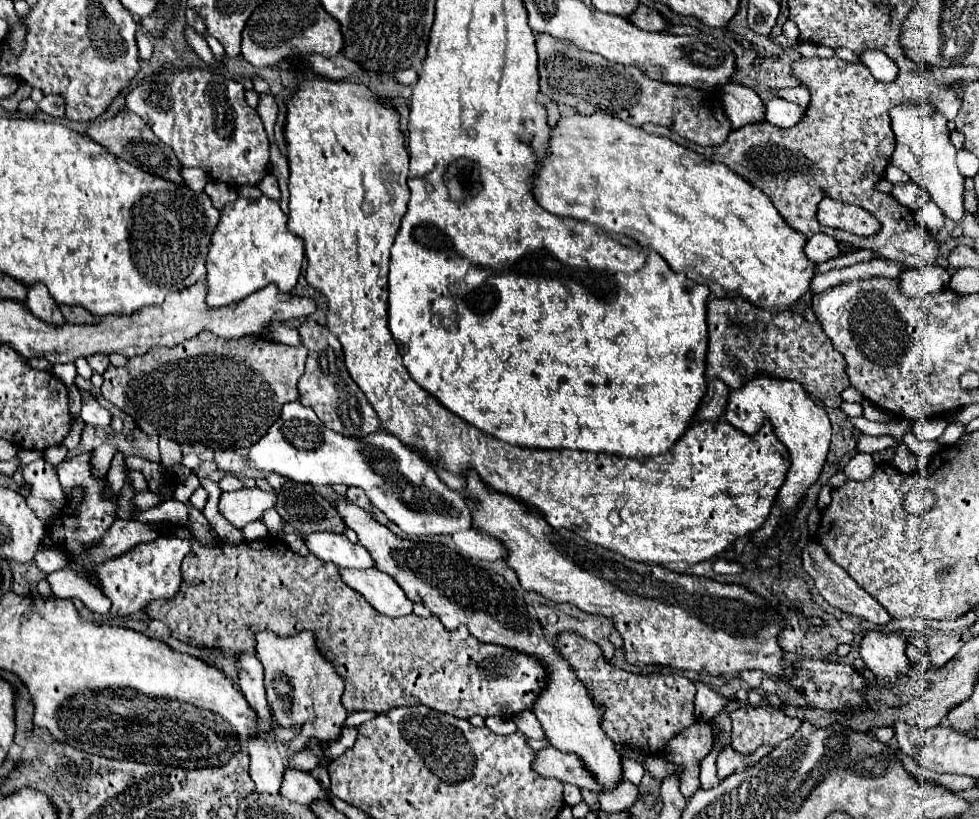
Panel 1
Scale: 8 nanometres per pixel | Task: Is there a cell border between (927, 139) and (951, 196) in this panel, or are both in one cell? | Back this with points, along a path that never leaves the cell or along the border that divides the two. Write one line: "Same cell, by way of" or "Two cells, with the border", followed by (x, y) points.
Same cell, by way of (932, 158), (947, 197)

